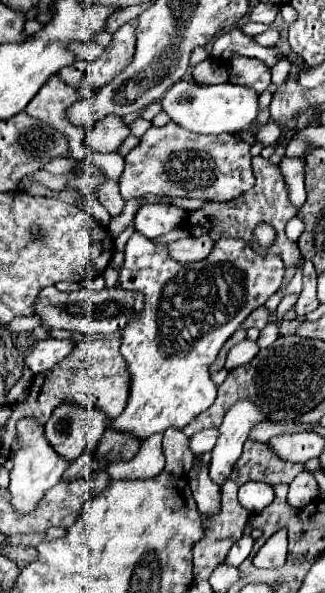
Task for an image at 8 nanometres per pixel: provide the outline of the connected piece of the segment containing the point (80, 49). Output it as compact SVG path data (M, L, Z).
M72 43L70 45L70 51L76 53L78 59L84 59L84 61L94 61L98 59L98 55L102 55L104 47L98 45L98 43Z

